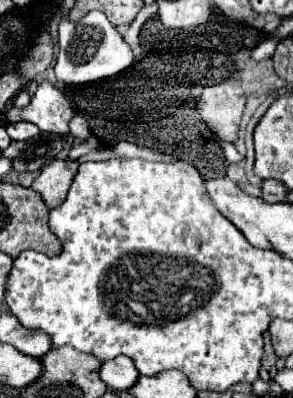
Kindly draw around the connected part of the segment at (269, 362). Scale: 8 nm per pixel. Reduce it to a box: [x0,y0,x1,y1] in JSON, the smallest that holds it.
[262,332,276,370]

